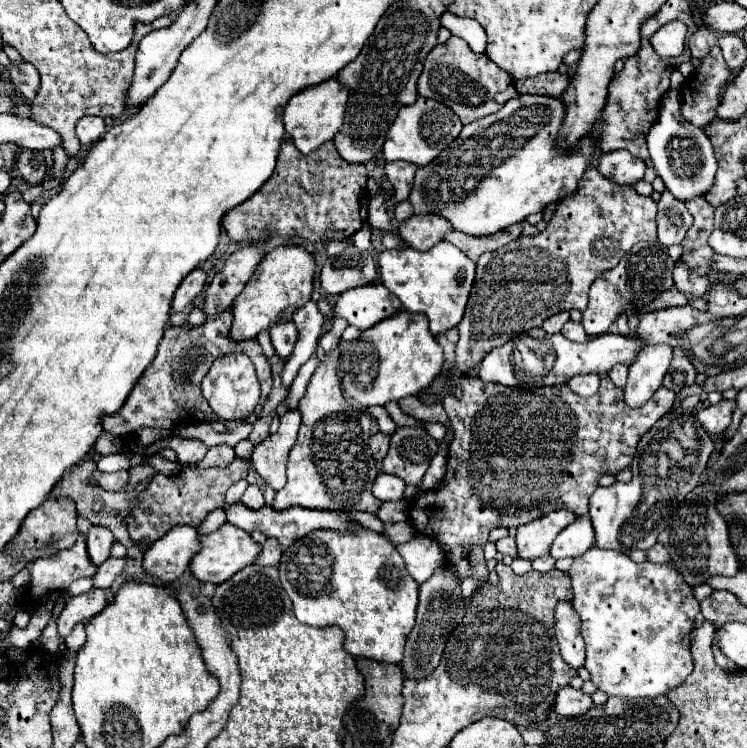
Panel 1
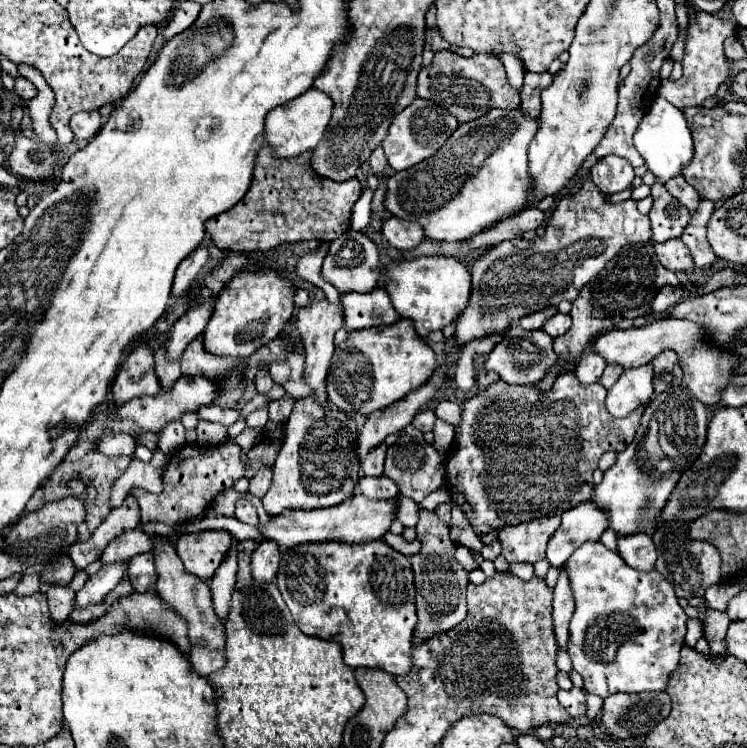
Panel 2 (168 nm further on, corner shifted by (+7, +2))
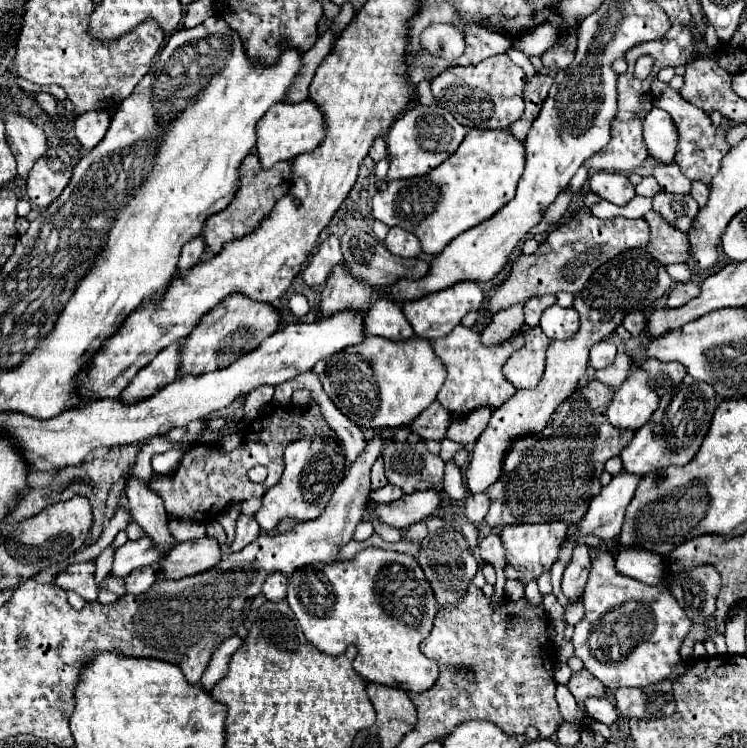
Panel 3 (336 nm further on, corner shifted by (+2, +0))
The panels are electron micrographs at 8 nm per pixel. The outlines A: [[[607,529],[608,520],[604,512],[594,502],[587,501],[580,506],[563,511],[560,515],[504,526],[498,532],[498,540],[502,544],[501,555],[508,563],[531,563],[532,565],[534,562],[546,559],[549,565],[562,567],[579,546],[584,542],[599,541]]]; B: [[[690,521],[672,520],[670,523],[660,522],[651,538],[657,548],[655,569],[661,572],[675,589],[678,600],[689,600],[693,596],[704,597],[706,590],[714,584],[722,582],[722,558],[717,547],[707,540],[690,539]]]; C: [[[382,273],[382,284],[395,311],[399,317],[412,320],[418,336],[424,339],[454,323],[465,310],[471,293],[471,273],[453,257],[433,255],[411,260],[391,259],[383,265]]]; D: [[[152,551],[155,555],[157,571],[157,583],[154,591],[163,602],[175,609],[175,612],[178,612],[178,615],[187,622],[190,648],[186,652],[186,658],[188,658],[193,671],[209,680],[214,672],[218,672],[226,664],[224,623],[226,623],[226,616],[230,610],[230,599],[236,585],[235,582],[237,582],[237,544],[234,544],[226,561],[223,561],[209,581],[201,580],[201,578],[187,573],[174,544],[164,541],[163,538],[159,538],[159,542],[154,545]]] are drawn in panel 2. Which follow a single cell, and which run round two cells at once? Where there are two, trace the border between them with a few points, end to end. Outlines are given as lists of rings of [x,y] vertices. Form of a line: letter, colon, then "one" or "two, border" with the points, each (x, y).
A: two, border (560, 515), (560, 524), (550, 536), (545, 546), (546, 558)
B: one
C: one
D: two, border (208, 581), (214, 612), (224, 622)

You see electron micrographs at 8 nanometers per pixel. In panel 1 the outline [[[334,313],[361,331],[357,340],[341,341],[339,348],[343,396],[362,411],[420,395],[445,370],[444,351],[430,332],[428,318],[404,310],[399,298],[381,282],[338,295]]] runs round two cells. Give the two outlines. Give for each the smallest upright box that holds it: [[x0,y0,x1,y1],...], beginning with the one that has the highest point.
[[332,282,403,331],[339,309,445,411]]

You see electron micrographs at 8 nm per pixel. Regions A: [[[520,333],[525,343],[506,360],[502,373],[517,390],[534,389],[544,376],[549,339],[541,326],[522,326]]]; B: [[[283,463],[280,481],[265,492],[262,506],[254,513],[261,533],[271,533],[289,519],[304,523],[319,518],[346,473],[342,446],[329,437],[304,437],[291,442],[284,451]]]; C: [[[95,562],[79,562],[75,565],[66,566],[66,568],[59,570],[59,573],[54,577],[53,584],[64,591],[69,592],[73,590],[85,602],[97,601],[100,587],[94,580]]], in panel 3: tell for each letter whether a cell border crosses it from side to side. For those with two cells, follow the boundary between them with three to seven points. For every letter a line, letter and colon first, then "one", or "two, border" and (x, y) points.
A: one
B: one
C: one

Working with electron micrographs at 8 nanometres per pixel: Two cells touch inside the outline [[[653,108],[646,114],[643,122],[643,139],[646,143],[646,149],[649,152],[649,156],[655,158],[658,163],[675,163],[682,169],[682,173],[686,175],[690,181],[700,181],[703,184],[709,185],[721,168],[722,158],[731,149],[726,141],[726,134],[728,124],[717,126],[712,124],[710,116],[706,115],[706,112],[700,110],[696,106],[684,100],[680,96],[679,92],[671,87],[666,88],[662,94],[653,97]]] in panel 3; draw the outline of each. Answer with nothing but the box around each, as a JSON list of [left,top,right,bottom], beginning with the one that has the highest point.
[[653,87,731,185],[643,106,678,163]]

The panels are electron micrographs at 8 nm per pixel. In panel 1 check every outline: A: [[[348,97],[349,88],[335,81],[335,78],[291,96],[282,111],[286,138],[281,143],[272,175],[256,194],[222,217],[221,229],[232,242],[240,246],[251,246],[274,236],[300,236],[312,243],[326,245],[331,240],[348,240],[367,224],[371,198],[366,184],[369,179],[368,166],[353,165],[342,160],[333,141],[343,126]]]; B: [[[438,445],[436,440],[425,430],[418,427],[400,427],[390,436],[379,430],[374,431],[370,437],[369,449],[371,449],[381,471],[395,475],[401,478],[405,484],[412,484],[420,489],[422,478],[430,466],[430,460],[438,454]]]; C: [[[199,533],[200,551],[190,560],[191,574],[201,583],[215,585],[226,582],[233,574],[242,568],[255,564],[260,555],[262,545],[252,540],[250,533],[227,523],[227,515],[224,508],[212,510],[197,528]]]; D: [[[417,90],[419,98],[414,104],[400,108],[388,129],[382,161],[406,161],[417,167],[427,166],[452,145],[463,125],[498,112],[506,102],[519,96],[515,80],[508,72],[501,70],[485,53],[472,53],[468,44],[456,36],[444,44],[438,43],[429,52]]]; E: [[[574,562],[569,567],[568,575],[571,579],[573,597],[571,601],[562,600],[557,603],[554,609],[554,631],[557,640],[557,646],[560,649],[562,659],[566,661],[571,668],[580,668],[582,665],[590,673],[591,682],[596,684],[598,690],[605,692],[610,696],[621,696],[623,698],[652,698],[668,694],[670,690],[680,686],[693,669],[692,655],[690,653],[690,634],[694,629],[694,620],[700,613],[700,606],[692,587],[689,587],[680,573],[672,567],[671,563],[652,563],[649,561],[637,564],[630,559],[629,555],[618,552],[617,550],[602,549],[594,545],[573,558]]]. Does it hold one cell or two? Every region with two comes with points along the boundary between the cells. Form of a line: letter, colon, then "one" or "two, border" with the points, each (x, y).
A: two, border (286, 138), (288, 137), (304, 154), (311, 152), (325, 141), (332, 141)
B: two, border (390, 436), (387, 454), (379, 465)
C: two, border (226, 523), (214, 531), (199, 535)
D: two, border (419, 96), (421, 95), (444, 103), (463, 124)
E: two, border (571, 601), (570, 603), (580, 619), (580, 634), (584, 643), (583, 665)

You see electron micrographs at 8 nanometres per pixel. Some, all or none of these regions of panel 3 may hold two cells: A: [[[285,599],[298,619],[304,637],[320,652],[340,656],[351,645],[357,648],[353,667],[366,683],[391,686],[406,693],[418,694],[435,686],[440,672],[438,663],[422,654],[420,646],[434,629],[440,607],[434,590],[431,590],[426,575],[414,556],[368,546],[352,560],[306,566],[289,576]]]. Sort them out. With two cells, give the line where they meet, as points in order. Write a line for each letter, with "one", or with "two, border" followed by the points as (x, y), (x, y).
A: one

